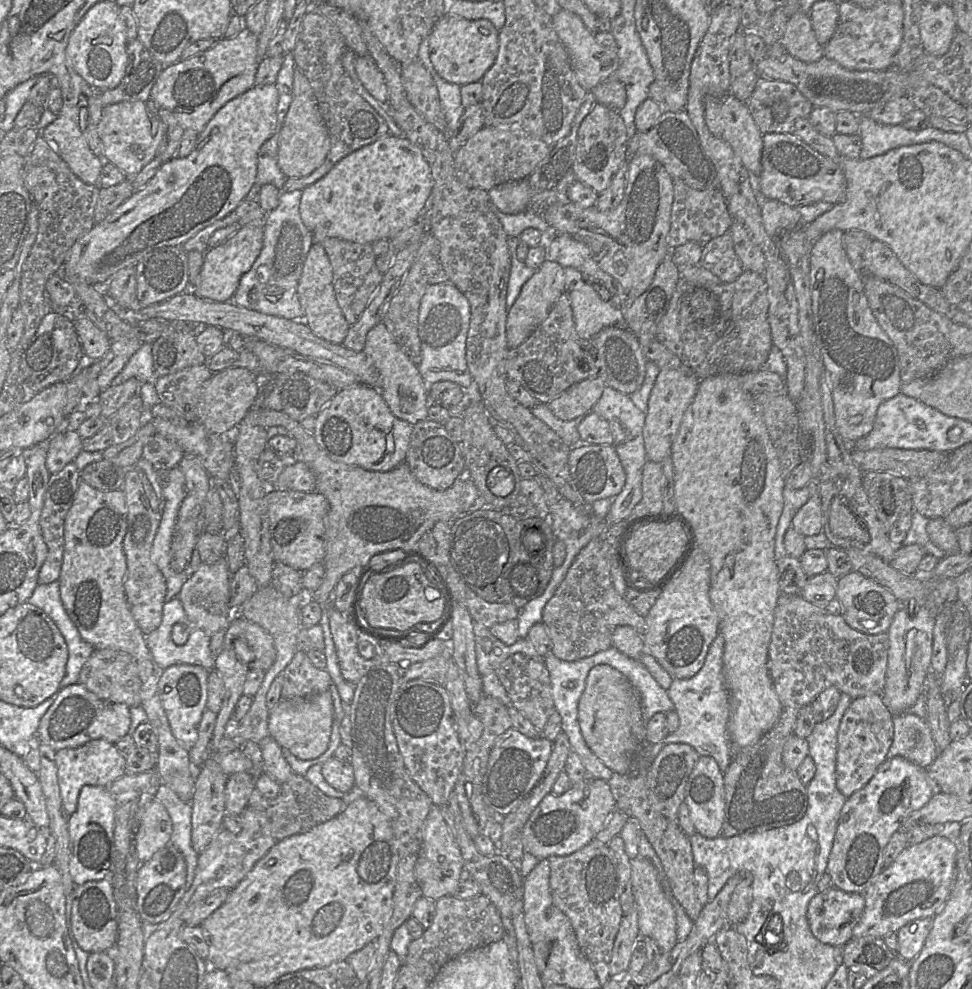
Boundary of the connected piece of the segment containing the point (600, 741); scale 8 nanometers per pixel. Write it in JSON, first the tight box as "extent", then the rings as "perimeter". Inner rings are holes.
{"extent":[578,664,646,774],"perimeter":[[[606,664],[590,669],[578,703],[578,722],[587,746],[599,760],[613,772],[627,774],[632,756],[646,743],[646,722],[639,695],[620,671]]]}

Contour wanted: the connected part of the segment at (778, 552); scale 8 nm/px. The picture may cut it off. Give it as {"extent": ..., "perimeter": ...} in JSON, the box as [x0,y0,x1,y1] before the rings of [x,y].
{"extent":[775,487,810,560],"perimeter":[[[785,487],[783,490],[784,507],[779,518],[775,534],[775,560],[781,560],[785,557],[786,550],[784,547],[784,536],[788,528],[792,527],[793,517],[798,510],[810,499],[807,487],[802,489],[790,489]]]}

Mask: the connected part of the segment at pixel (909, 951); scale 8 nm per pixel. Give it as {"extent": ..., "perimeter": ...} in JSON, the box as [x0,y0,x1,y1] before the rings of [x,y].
{"extent":[897,917,933,961],"perimeter":[[[933,917],[907,922],[897,931],[897,956],[912,961],[922,950],[925,940],[932,928]]]}

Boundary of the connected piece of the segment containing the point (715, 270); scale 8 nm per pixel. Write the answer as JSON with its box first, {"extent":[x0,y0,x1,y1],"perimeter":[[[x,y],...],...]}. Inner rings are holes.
{"extent":[698,232,743,283],"perimeter":[[[729,232],[703,245],[698,265],[716,275],[722,283],[734,282],[743,272]]]}

